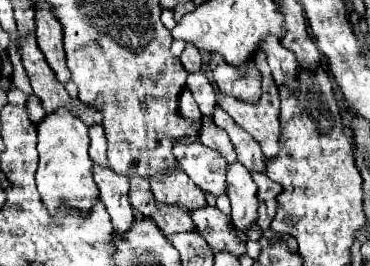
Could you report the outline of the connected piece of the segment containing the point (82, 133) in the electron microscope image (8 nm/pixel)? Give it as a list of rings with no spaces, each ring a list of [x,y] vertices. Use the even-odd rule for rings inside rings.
[[[60,108],[46,114],[38,124],[38,152],[40,164],[36,170],[36,186],[42,202],[54,214],[62,204],[74,210],[88,212],[94,198],[98,198],[98,188],[92,178],[92,160],[88,156],[88,126],[76,118],[70,110]]]

